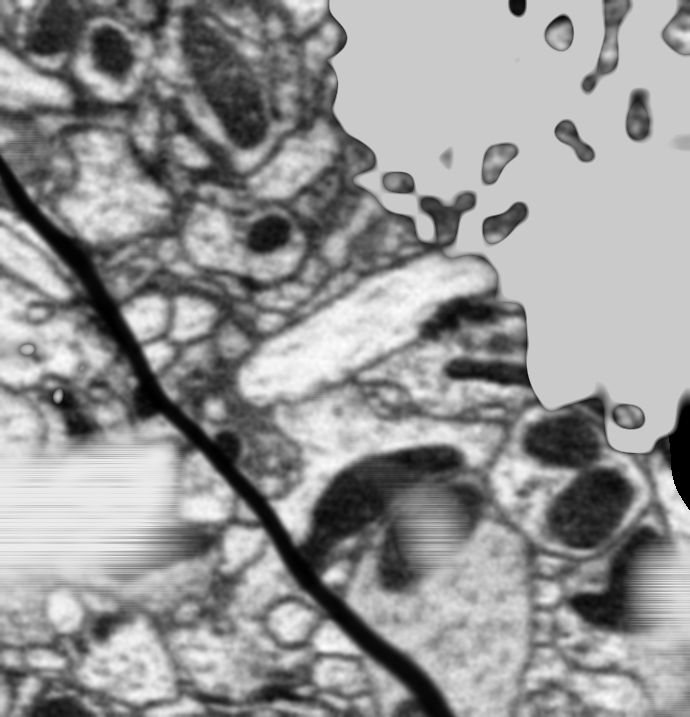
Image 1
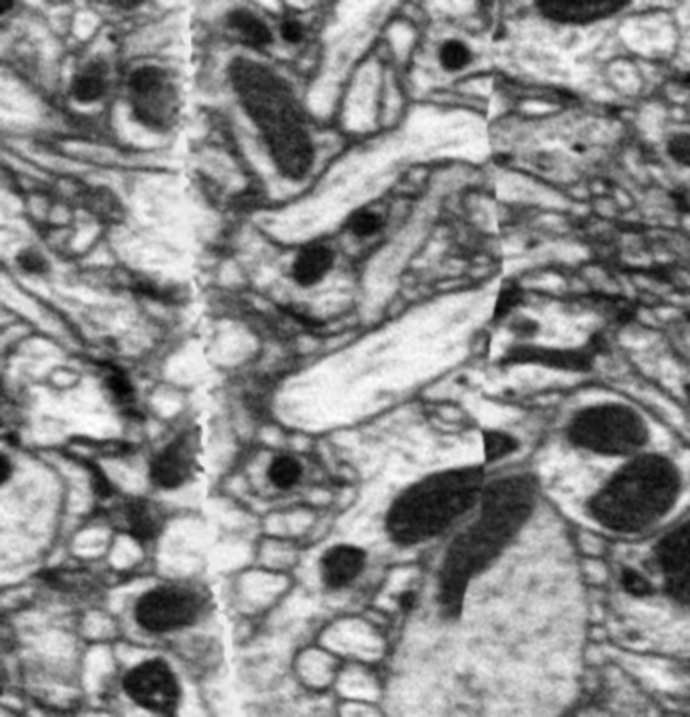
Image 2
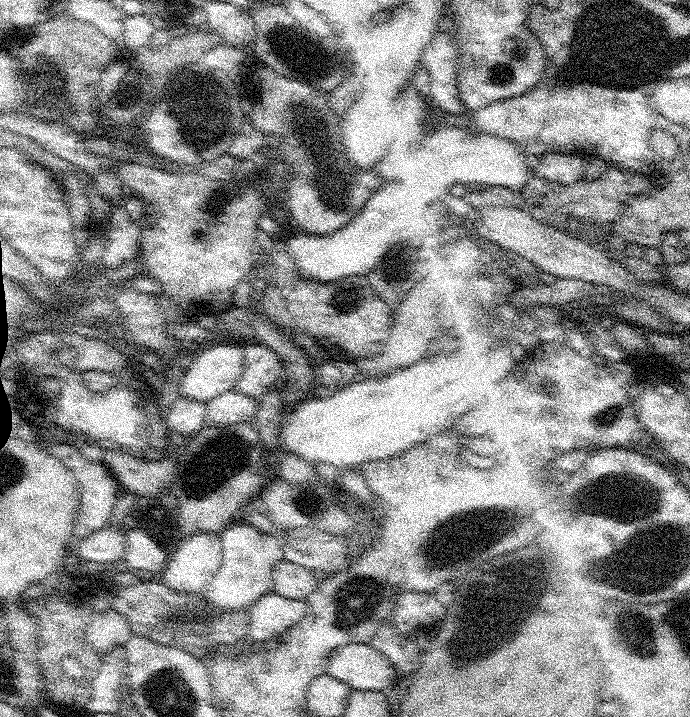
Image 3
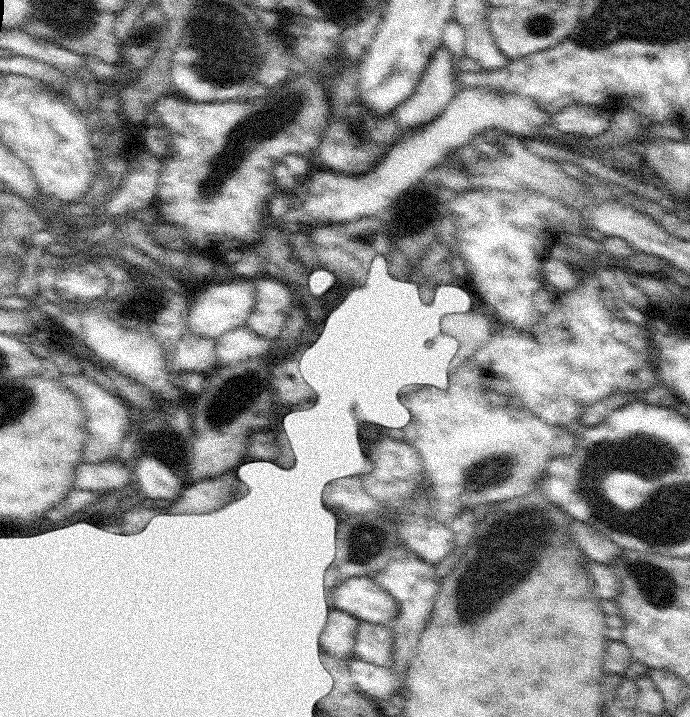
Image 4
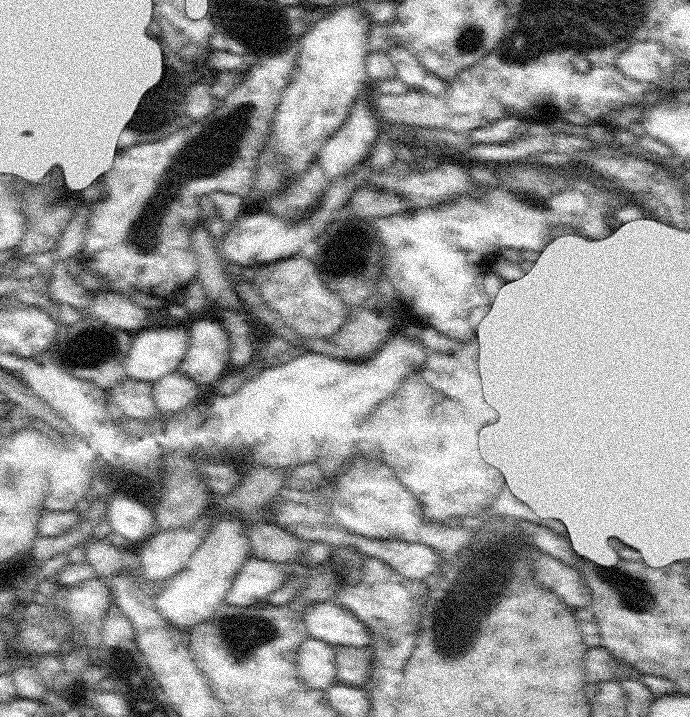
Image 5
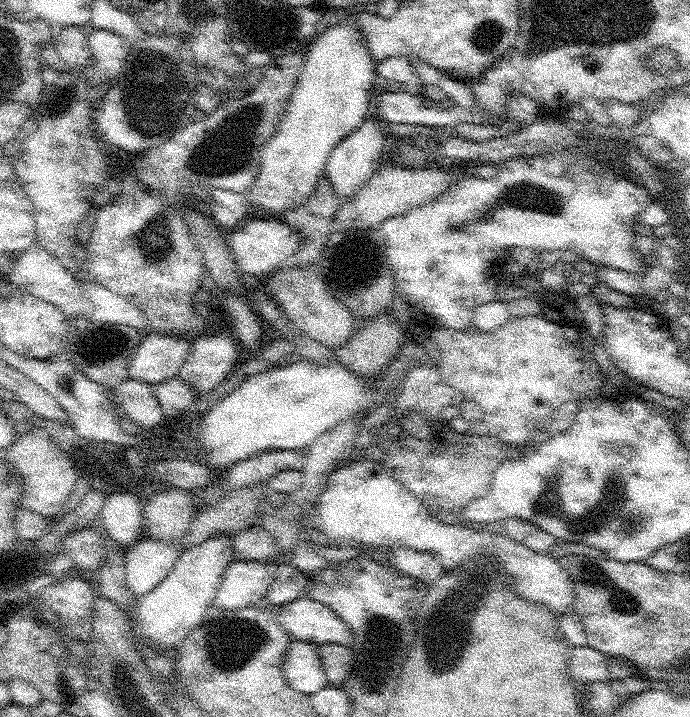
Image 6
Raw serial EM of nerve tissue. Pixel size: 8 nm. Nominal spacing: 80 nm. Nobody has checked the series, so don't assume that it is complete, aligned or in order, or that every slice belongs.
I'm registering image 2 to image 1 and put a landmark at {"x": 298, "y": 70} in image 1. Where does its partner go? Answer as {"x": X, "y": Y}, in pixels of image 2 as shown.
{"x": 343, "y": 92}

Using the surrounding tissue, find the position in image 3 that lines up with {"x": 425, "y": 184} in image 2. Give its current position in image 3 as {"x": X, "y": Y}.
{"x": 458, "y": 204}

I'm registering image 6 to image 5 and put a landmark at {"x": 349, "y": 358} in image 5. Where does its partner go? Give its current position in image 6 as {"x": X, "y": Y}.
{"x": 358, "y": 357}

